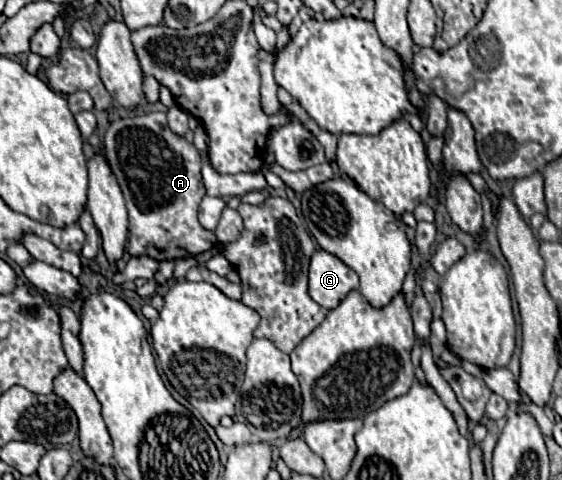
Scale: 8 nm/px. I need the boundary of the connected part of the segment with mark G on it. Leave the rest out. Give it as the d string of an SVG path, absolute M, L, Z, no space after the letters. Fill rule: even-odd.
M317 249L309 267L309 295L319 305L333 309L351 291L359 289L357 273L339 257Z

